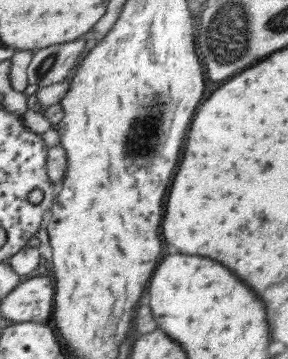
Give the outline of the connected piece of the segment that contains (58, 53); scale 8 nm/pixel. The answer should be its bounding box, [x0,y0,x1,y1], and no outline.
[26,37,85,88]

